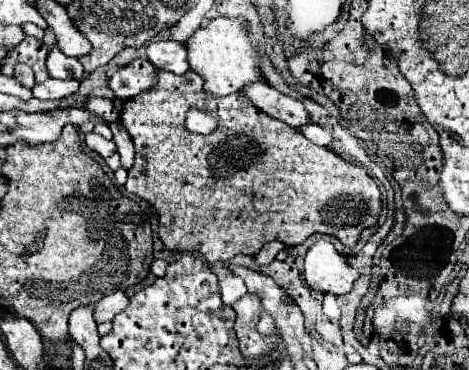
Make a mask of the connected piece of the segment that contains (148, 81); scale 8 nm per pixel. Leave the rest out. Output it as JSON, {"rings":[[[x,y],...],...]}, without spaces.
{"rings":[[[137,58],[137,60],[129,62],[127,66],[119,68],[109,78],[109,88],[114,92],[117,99],[133,98],[139,92],[151,88],[151,84],[155,82],[155,72],[157,72],[157,68],[151,66],[151,62]]]}

